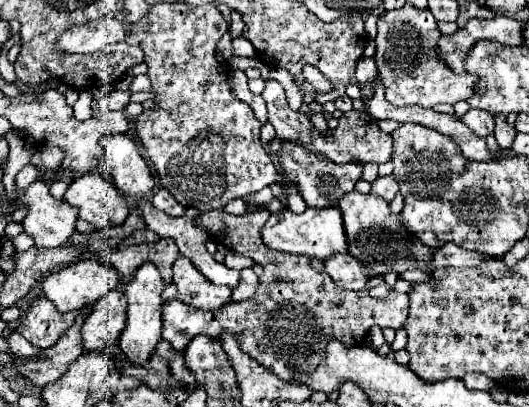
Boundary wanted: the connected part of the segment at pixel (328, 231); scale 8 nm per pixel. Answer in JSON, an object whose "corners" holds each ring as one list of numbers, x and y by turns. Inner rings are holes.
{"corners":[[284,208,278,214,270,214,270,220,262,228,262,240,272,250,282,250,290,254,306,254,310,258,330,258,334,254,348,254,348,238,344,232,342,212,338,208,312,210,306,208,302,214,292,214]]}

